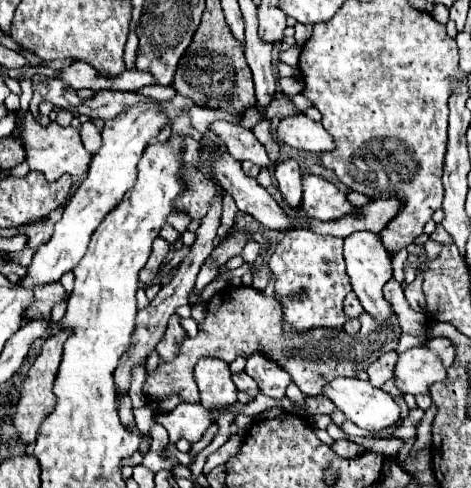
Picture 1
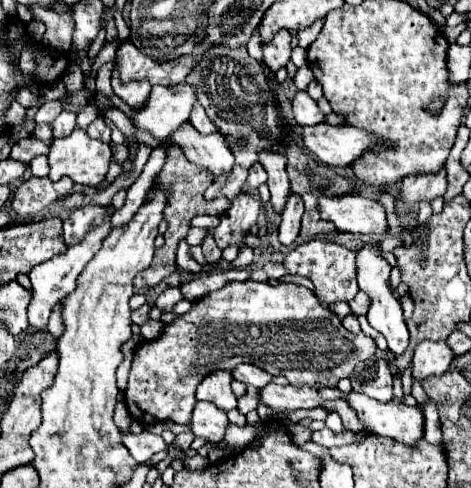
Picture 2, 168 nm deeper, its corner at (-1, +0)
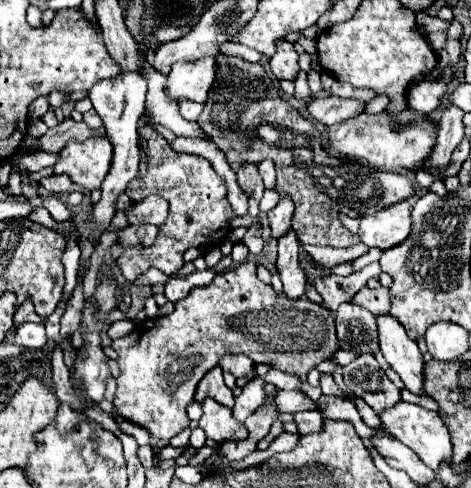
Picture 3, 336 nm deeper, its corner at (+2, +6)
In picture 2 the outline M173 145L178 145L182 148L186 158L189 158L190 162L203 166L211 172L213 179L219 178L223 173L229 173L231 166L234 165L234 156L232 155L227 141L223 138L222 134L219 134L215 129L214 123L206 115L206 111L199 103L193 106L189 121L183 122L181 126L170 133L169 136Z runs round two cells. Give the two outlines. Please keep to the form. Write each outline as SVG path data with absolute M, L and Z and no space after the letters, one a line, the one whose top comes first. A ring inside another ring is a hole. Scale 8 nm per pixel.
M199 103L193 106L189 117L190 124L194 126L195 130L198 130L199 134L211 134L216 132L214 123L206 115L206 111Z
M187 121L171 132L169 137L173 145L182 148L190 162L207 168L214 180L223 173L229 173L234 165L235 159L229 145L218 131L199 134L190 121Z

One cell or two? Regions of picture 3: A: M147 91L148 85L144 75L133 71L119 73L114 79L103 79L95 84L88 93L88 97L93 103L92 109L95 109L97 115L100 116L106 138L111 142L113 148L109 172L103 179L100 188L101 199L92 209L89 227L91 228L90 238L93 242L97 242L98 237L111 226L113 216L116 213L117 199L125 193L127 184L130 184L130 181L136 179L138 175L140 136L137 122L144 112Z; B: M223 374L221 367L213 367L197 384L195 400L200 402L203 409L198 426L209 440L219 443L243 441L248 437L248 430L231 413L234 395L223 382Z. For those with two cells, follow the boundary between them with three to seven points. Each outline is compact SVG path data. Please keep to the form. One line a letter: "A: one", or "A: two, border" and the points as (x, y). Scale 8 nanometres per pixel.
A: one
B: two, border (200, 403), (205, 398), (211, 398), (230, 409)

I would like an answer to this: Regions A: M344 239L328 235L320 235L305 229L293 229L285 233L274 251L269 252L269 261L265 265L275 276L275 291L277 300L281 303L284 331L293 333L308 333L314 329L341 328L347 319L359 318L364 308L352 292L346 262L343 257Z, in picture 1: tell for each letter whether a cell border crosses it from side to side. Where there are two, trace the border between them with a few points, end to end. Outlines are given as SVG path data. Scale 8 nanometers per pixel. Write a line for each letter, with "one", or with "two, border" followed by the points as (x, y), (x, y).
A: two, border (351, 290), (343, 301), (343, 313), (348, 318)

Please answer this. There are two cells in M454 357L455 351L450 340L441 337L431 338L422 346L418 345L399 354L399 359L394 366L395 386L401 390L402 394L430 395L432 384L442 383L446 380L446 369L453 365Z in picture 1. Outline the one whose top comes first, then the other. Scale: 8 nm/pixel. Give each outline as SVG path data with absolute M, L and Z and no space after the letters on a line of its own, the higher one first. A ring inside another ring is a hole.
M431 338L422 345L425 349L431 350L431 352L434 352L439 357L445 369L449 369L453 365L455 351L450 340L447 340L447 338Z
M418 345L399 354L394 379L402 394L430 395L432 384L446 380L446 369L434 352Z

